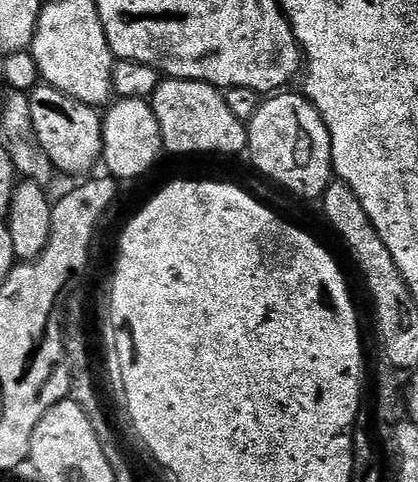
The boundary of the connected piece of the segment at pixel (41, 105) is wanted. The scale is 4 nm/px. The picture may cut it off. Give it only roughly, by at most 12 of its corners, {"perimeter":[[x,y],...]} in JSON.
{"perimeter":[[53,86],[29,94],[43,152],[65,174],[102,161],[102,115]]}

